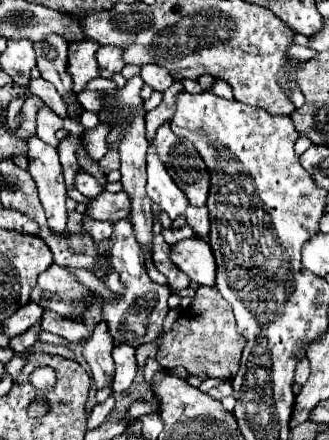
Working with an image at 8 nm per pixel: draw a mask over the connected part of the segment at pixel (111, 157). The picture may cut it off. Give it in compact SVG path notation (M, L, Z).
M111 148L101 160L99 160L99 168L103 174L109 174L111 170L117 170L119 168L119 154L115 148Z

